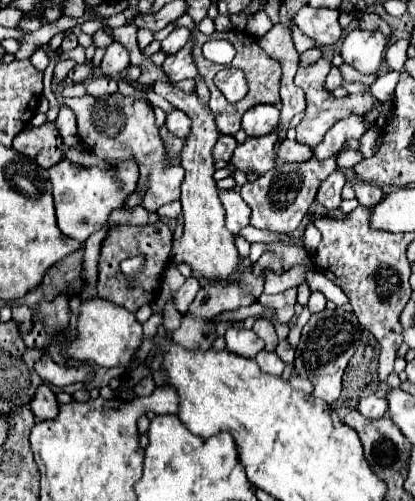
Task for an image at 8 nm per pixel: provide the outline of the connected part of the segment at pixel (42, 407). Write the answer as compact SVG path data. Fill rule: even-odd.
M41 385L41 389L37 389L37 393L33 395L33 401L29 405L31 405L33 415L41 421L53 419L59 411L59 403L57 403L53 391L47 385Z

